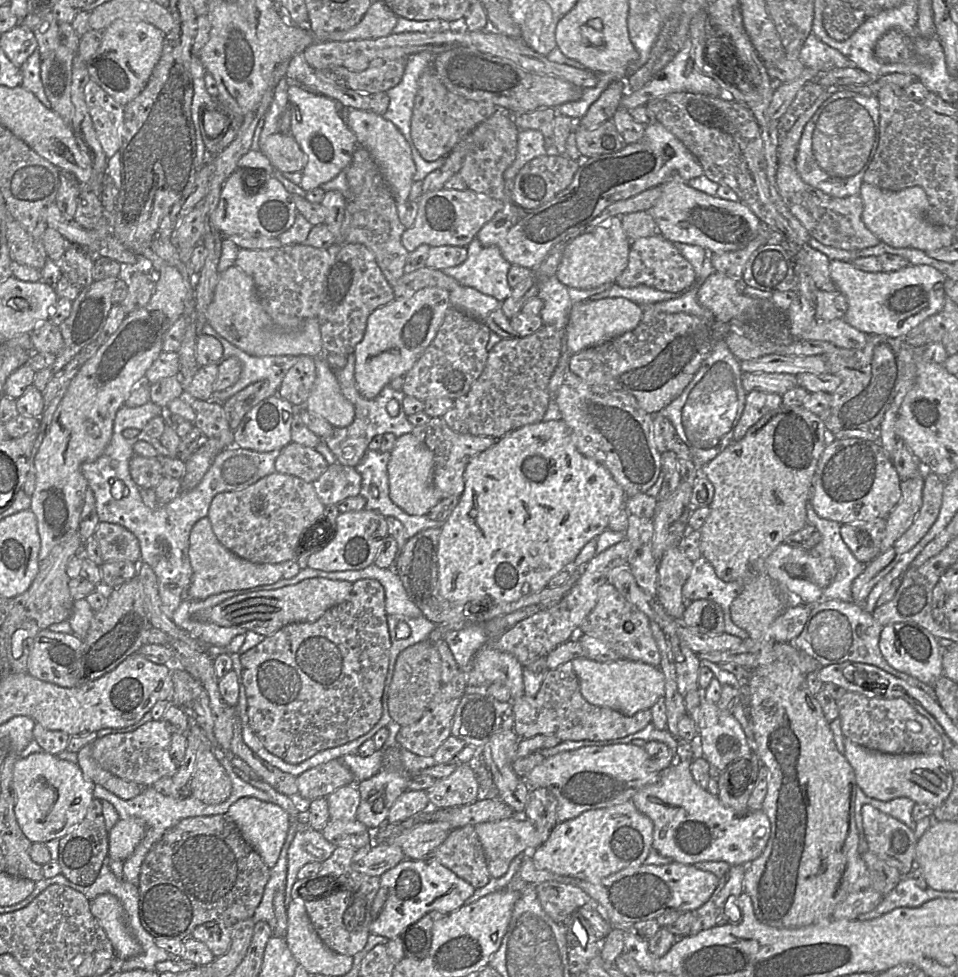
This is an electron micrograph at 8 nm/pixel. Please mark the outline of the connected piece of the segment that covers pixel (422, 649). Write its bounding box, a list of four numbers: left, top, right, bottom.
[388,639,441,727]

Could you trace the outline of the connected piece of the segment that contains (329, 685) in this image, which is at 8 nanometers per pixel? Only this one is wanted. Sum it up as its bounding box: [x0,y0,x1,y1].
[240,578,390,764]

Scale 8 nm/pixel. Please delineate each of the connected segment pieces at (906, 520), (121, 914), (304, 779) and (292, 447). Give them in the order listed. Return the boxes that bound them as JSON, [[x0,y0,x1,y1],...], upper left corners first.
[[881,468,924,552],[90,893,142,959],[297,759,356,803],[275,442,329,483]]

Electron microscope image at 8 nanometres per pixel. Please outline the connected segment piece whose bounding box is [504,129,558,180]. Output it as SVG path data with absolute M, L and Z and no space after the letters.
M532 129L520 131L516 158L504 172L504 180L514 179L525 164L544 155L558 155L558 151L554 146L546 148L543 133Z

